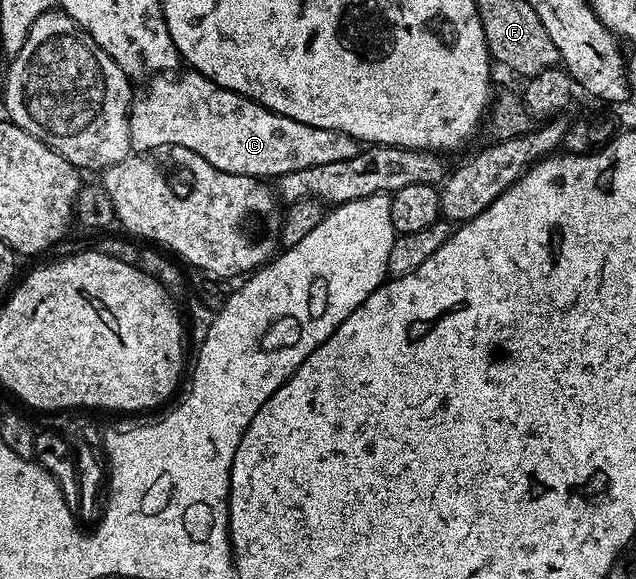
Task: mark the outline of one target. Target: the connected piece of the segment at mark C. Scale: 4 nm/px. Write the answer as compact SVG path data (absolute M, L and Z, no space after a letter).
M187 71L181 77L176 75L156 75L147 82L144 94L130 105L128 134L132 148L136 151L152 151L159 145L176 145L177 150L194 151L202 155L206 163L221 169L223 173L241 173L257 179L275 179L290 171L302 171L302 167L318 167L318 163L338 163L354 159L362 148L361 142L342 131L330 131L322 127L310 127L294 119L286 119L277 113L271 113L256 101L243 97L229 89L218 87L200 73Z

